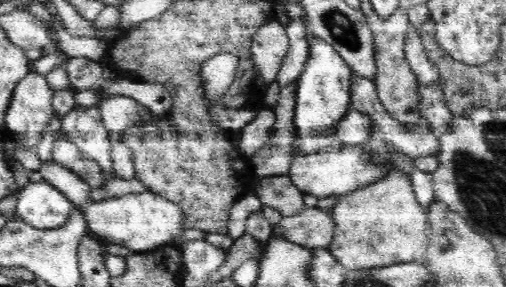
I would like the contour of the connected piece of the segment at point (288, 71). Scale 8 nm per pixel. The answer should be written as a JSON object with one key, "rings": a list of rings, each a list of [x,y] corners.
{"rings":[[[301,18],[287,22],[286,33],[289,38],[289,50],[276,76],[280,87],[299,80],[309,54],[309,36],[305,22]]]}

